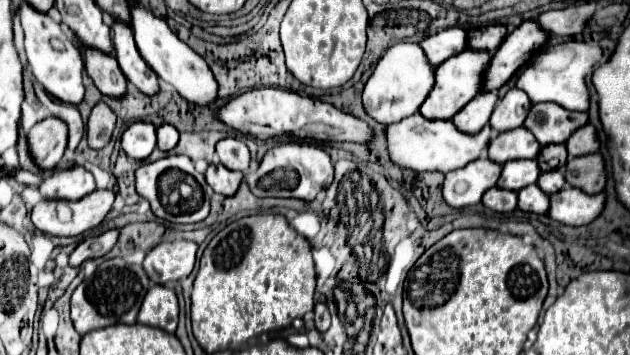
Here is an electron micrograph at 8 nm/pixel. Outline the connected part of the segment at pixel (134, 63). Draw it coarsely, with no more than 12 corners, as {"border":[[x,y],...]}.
{"border":[[112,25],[114,57],[126,79],[146,95],[160,91],[158,77],[140,57],[132,29]]}

